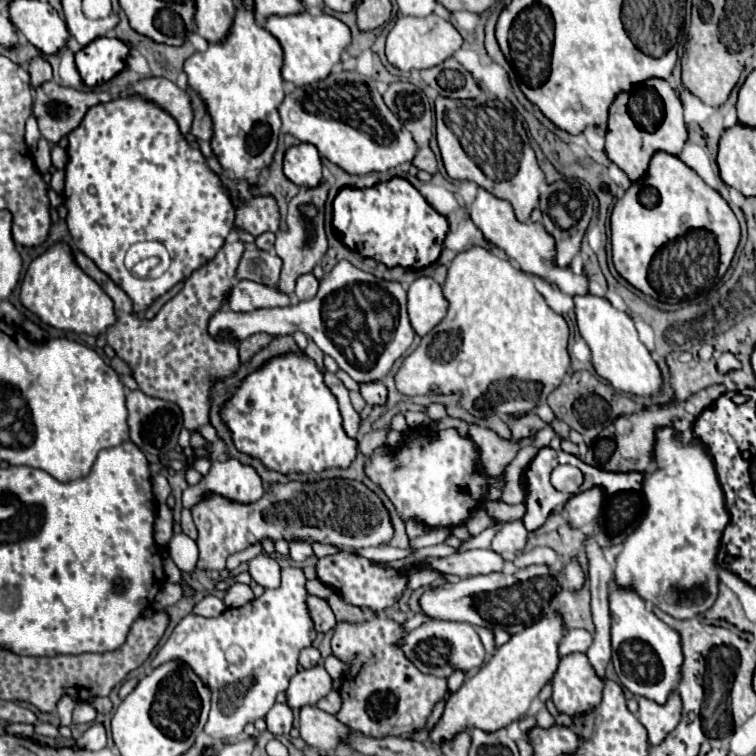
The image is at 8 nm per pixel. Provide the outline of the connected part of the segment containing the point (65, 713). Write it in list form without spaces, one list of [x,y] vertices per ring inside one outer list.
[[[62,696],[62,698],[58,700],[58,704],[56,704],[56,714],[60,716],[60,720],[62,720],[64,726],[68,726],[68,724],[72,722],[72,710],[74,710],[76,704],[78,704],[78,700],[72,698],[72,696]]]

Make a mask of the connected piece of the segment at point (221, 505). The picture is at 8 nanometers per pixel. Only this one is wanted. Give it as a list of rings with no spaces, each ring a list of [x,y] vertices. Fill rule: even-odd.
[[[344,478],[308,484],[296,480],[286,484],[278,482],[270,486],[258,502],[252,504],[232,502],[220,494],[206,494],[192,508],[192,518],[198,528],[196,544],[200,548],[200,558],[196,568],[200,570],[224,570],[228,556],[264,540],[276,542],[284,538],[290,542],[290,558],[304,562],[306,558],[314,556],[308,542],[336,544],[342,548],[368,548],[388,544],[394,534],[388,512],[380,498],[364,484]]]

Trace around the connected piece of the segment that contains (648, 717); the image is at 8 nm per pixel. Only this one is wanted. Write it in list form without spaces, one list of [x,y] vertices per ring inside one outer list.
[[[672,690],[672,696],[668,696],[664,704],[656,704],[654,700],[648,700],[644,696],[638,698],[638,704],[640,704],[638,720],[648,730],[650,744],[660,744],[680,722],[682,704],[676,690]]]

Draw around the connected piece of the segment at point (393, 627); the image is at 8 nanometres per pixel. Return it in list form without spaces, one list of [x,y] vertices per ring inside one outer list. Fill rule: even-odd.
[[[376,616],[362,624],[338,622],[334,628],[332,650],[350,664],[340,686],[342,708],[336,718],[366,736],[402,736],[422,730],[426,728],[434,704],[446,696],[446,680],[422,674],[396,646],[400,636],[404,636],[400,624],[386,616]]]

